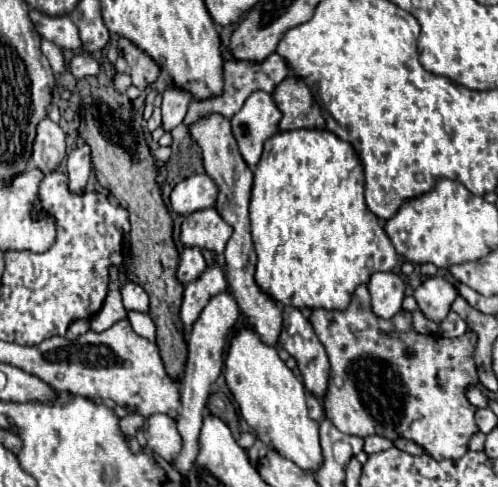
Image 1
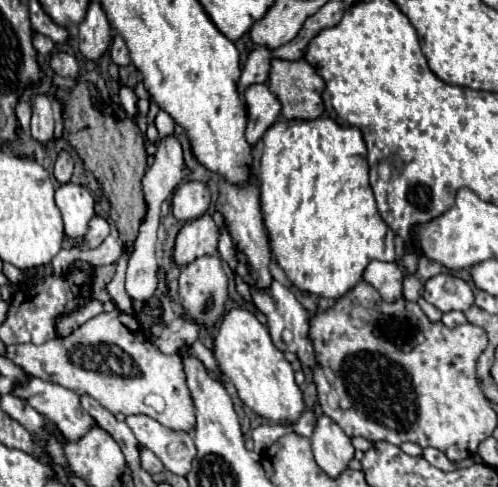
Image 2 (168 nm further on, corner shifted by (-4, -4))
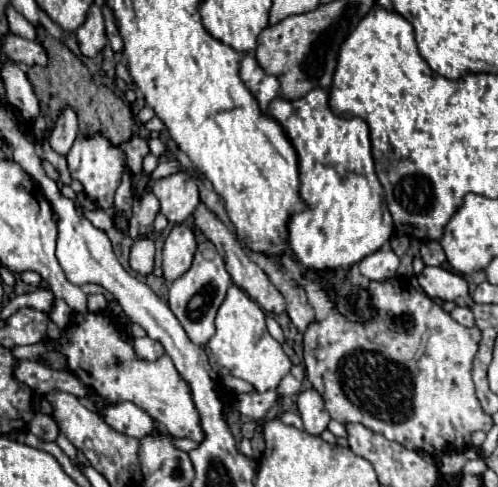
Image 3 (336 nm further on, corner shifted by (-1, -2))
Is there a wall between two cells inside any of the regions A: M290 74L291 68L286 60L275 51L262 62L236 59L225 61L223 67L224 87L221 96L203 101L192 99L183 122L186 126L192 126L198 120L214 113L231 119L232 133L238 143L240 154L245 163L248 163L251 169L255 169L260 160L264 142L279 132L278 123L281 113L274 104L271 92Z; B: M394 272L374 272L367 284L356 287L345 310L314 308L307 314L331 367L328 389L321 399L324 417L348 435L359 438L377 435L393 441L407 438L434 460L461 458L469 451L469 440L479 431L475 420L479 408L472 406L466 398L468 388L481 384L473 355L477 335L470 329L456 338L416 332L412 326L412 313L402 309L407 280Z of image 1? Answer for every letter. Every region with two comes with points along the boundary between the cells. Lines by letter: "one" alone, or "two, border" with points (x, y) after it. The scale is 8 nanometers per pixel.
A: two, border (270, 94), (267, 91), (256, 89), (243, 102), (231, 119)
B: two, border (367, 284), (371, 309), (381, 318), (390, 318), (401, 309)

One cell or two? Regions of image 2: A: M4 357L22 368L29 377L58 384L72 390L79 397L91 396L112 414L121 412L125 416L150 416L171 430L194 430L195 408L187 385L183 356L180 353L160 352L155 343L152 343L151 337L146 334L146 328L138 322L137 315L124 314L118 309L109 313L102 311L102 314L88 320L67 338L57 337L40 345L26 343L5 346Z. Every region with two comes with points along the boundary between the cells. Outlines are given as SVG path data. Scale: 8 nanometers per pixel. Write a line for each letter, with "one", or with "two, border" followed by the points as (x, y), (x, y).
A: one

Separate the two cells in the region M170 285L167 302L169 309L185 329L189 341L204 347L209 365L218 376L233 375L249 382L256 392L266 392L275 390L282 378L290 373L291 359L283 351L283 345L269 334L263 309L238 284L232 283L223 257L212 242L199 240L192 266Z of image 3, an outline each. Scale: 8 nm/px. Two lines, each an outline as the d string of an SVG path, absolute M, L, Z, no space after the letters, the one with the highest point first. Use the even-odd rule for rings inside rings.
M204 239L199 240L196 248L192 266L177 280L170 283L168 289L168 306L175 314L189 341L197 346L205 347L209 340L215 335L215 318L217 310L232 283L231 278L225 268L224 260L216 246Z
M231 283L225 295L225 300L219 306L214 320L216 332L204 347L211 368L218 374L233 375L241 378L255 387L256 392L275 390L282 378L290 373L291 359L283 351L283 345L278 342L267 330L266 315L257 302L254 302L238 284Z

